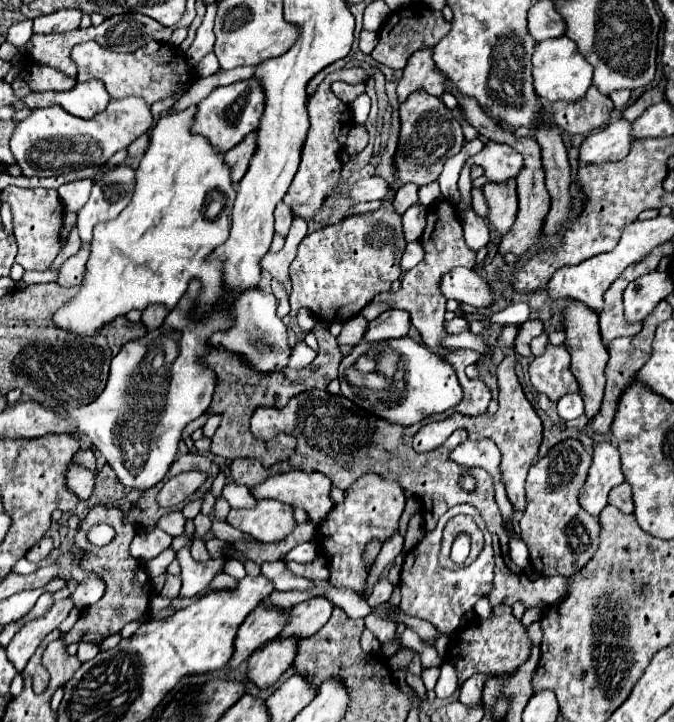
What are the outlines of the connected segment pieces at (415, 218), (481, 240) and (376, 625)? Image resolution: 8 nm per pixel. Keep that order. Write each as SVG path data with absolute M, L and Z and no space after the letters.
M415 203L409 211L405 211L405 215L403 215L405 239L407 241L417 241L423 235L425 221L427 221L427 209L421 203Z
M473 211L461 213L459 217L461 217L461 223L463 223L467 245L473 251L479 251L481 247L485 247L489 243L489 225L487 225L487 221L481 219L479 215L475 215Z
M373 613L364 618L365 628L370 630L381 644L391 643L396 636L395 622L381 619Z

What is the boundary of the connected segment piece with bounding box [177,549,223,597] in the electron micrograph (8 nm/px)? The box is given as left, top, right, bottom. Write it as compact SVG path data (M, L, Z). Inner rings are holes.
M187 549L177 553L177 559L181 563L181 579L183 579L183 587L179 597L195 597L197 593L205 591L213 579L213 575L217 571L221 571L223 561L213 561L209 559L207 563L199 563L195 561Z

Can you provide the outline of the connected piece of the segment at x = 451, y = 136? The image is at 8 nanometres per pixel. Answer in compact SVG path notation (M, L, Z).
M415 91L405 103L401 103L401 135L397 153L397 187L405 183L429 185L439 179L443 165L449 157L457 155L465 143L461 125L453 119L451 111L443 105L439 97L427 91Z

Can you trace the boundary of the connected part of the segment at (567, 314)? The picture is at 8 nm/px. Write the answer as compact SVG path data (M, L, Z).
M569 299L567 307L563 309L563 327L565 327L565 347L571 355L571 371L581 383L581 397L585 401L585 413L591 419L601 407L603 389L605 389L603 369L609 359L607 349L603 347L601 335L599 335L599 315L593 309L585 307L583 301Z

